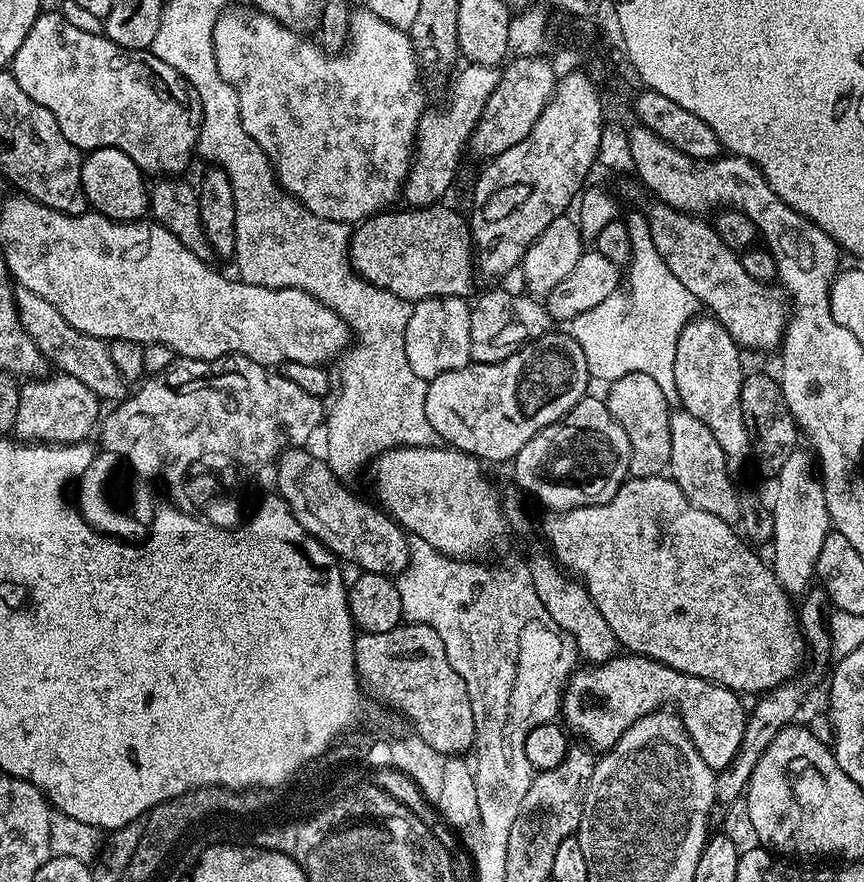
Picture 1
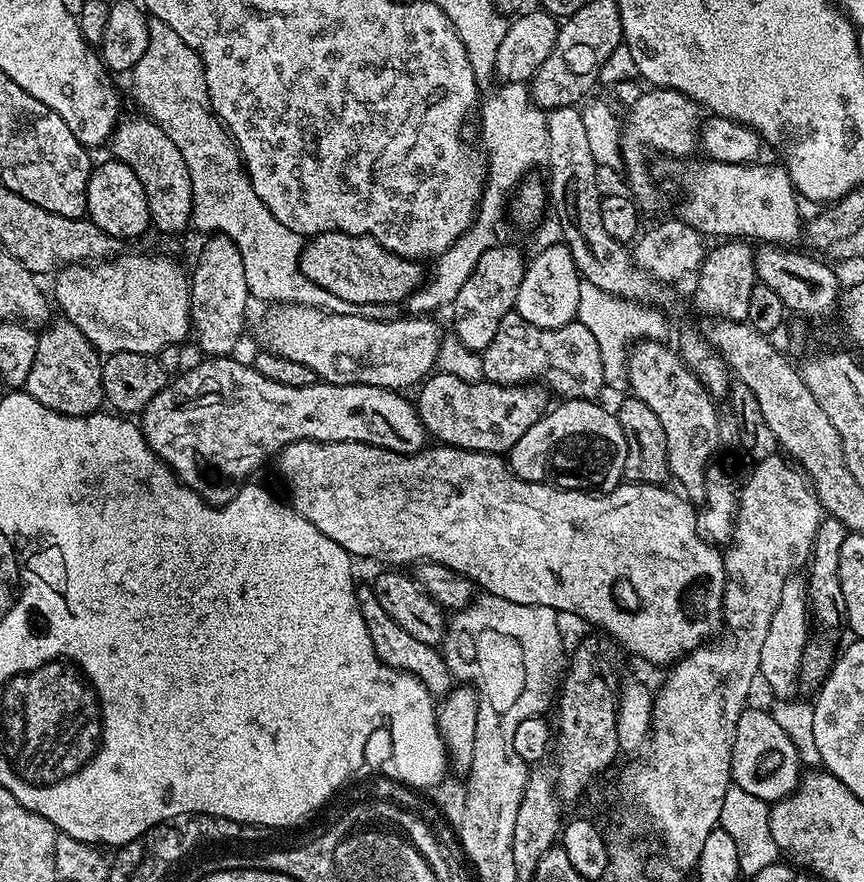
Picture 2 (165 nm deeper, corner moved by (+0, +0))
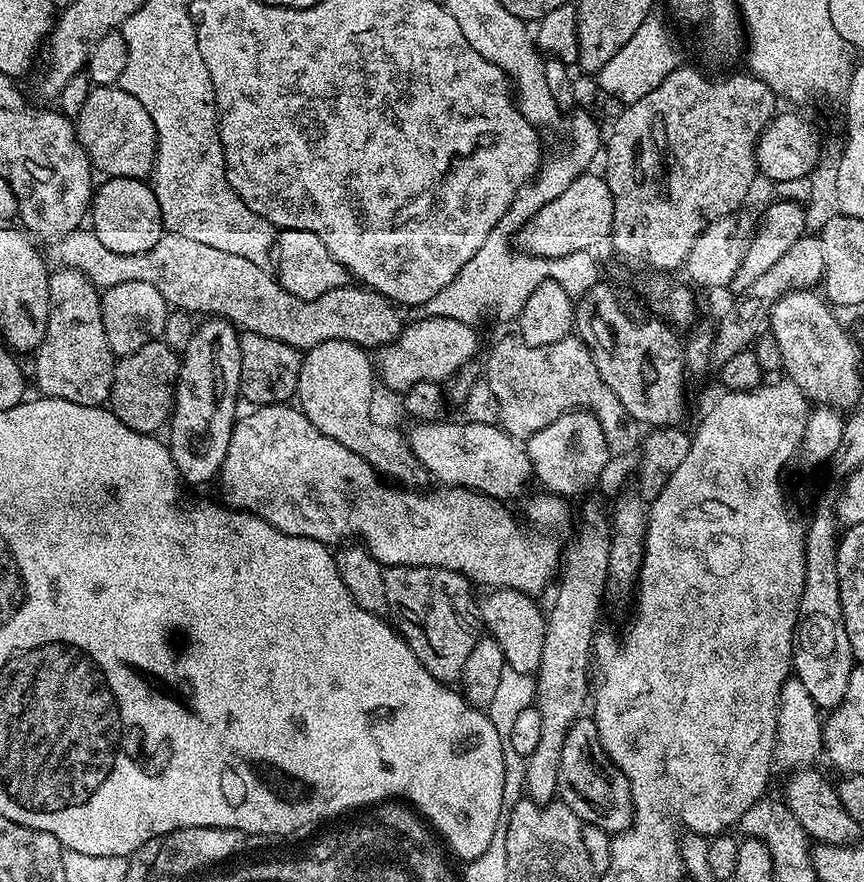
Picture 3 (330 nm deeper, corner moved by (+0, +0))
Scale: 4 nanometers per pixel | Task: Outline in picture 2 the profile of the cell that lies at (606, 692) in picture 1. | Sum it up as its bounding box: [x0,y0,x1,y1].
[732,706,802,802]

